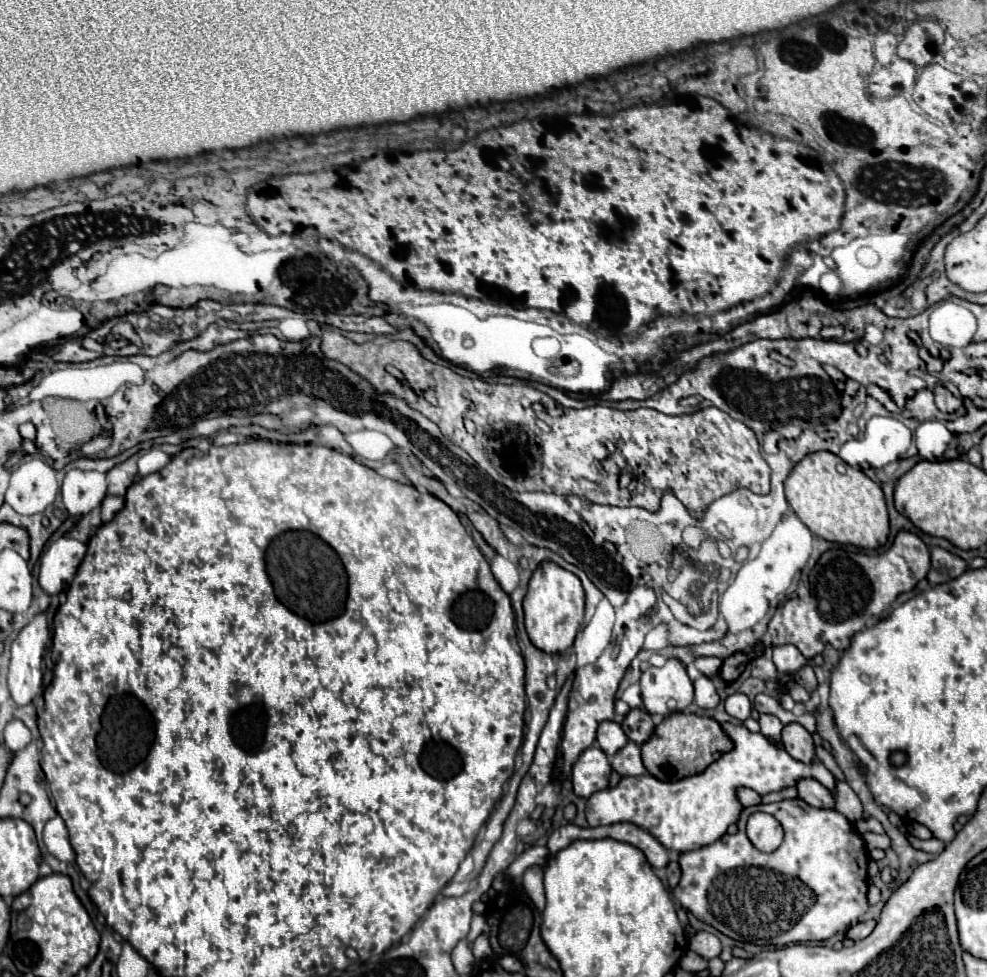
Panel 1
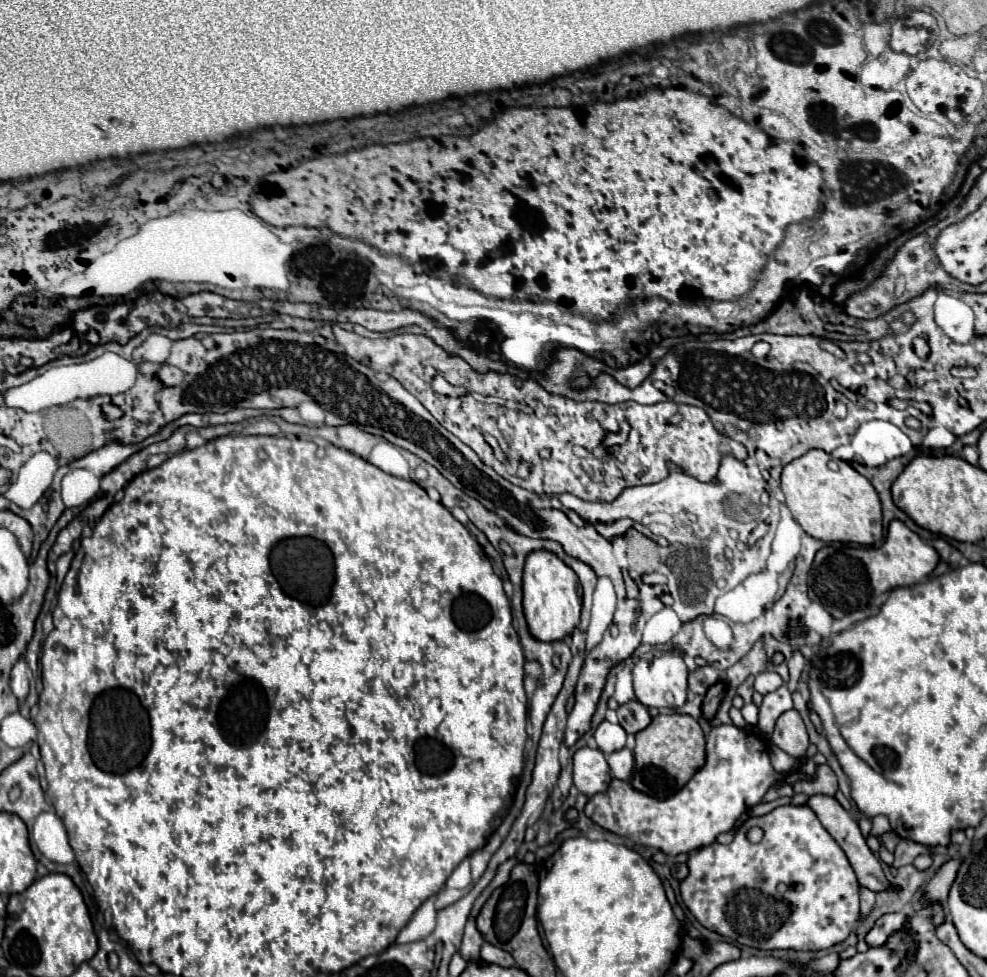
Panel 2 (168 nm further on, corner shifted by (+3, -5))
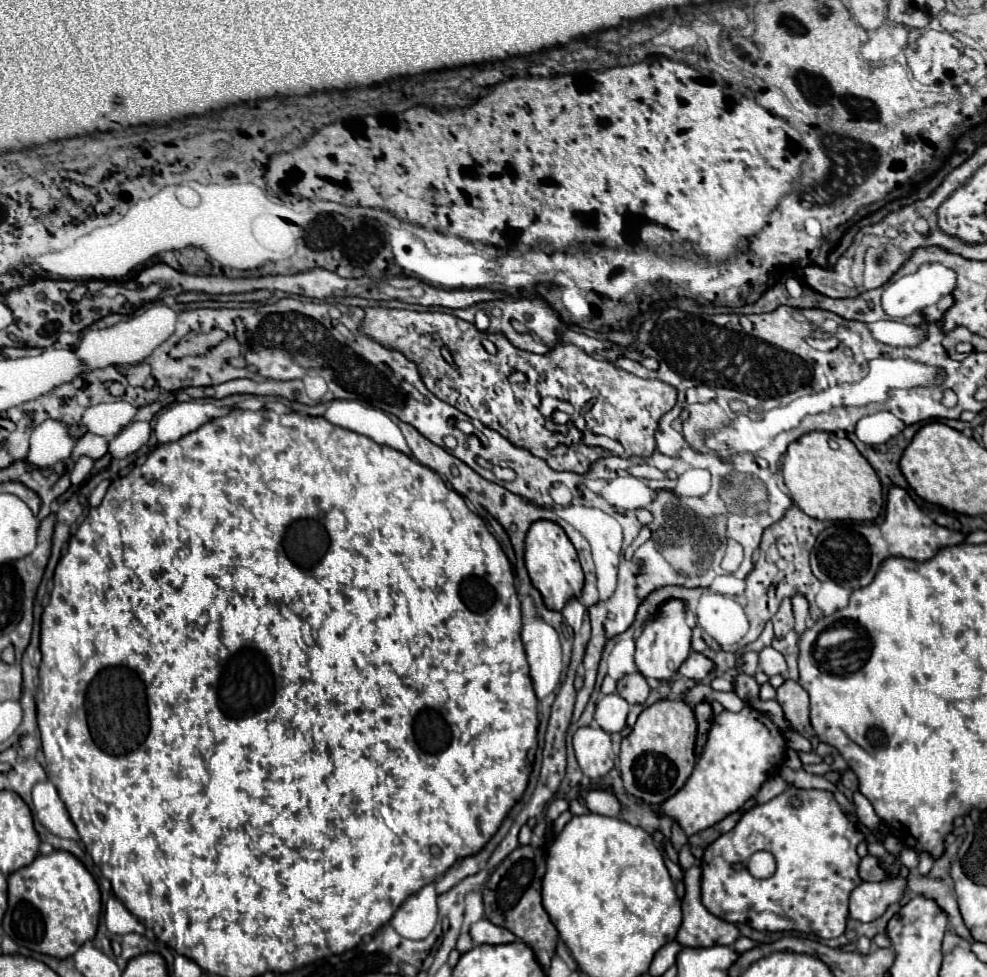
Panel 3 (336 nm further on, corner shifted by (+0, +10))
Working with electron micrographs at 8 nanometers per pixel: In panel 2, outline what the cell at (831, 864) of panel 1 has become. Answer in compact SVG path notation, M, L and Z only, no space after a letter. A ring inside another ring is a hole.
M789 804L789 806L779 806L775 810L771 810L769 814L765 816L751 816L735 834L735 840L727 846L719 844L719 842L713 842L697 852L691 852L689 858L687 858L687 866L689 866L689 874L685 880L681 880L679 884L679 892L681 892L681 898L685 902L685 906L689 908L689 912L697 918L697 922L707 928L707 930L713 930L725 938L731 938L739 944L745 944L745 946L753 946L753 948L761 948L761 950L825 950L825 948L831 948L839 942L843 942L851 930L855 928L857 920L859 920L859 882L857 882L857 876L845 856L845 852L841 850L841 846L831 838L831 834L821 826L821 822L817 820L815 812L811 812L809 806L795 806L795 804ZM753 826L759 826L763 830L763 838L761 842L753 844L749 838L747 838L747 832L749 828Z

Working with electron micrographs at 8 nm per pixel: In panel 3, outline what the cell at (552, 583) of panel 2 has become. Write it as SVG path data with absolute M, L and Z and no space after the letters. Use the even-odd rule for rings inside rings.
M538 519L530 525L526 533L526 569L532 583L542 593L548 609L562 611L562 607L570 597L580 597L584 585L584 573L574 545L570 543L570 539L566 537L564 529L558 523Z

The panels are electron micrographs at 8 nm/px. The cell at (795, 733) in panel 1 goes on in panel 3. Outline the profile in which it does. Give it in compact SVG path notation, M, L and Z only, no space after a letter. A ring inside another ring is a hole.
M786 679L778 687L778 703L784 709L786 719L792 723L792 727L800 733L812 729L810 727L810 711L808 711L808 693L802 689L798 681Z

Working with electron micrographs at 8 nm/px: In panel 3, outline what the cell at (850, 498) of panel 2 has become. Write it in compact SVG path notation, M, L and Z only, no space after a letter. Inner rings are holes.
M810 431L790 443L784 453L784 483L792 501L810 517L820 521L872 521L882 509L882 485L872 465L850 439L838 439L838 449L828 445L830 433Z

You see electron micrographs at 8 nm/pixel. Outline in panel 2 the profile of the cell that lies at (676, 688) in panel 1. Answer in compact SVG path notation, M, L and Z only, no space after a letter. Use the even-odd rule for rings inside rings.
M655 656L651 660L641 658L633 666L635 698L647 708L681 708L687 702L687 666L681 656Z

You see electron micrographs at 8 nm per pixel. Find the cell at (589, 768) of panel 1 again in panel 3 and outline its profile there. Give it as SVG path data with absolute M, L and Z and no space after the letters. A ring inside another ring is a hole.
M580 727L572 737L572 745L582 773L592 781L604 777L616 765L610 733L600 727Z

